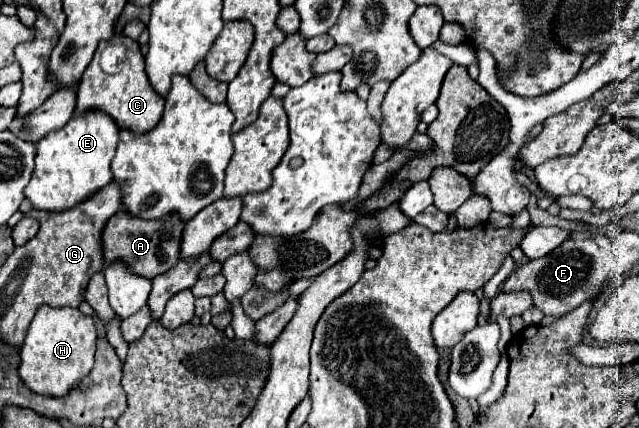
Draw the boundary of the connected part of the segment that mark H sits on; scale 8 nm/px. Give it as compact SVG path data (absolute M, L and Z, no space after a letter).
M39 307L33 317L25 343L21 347L21 381L37 395L63 397L85 379L93 367L93 355L97 345L95 323L79 309L71 307Z

